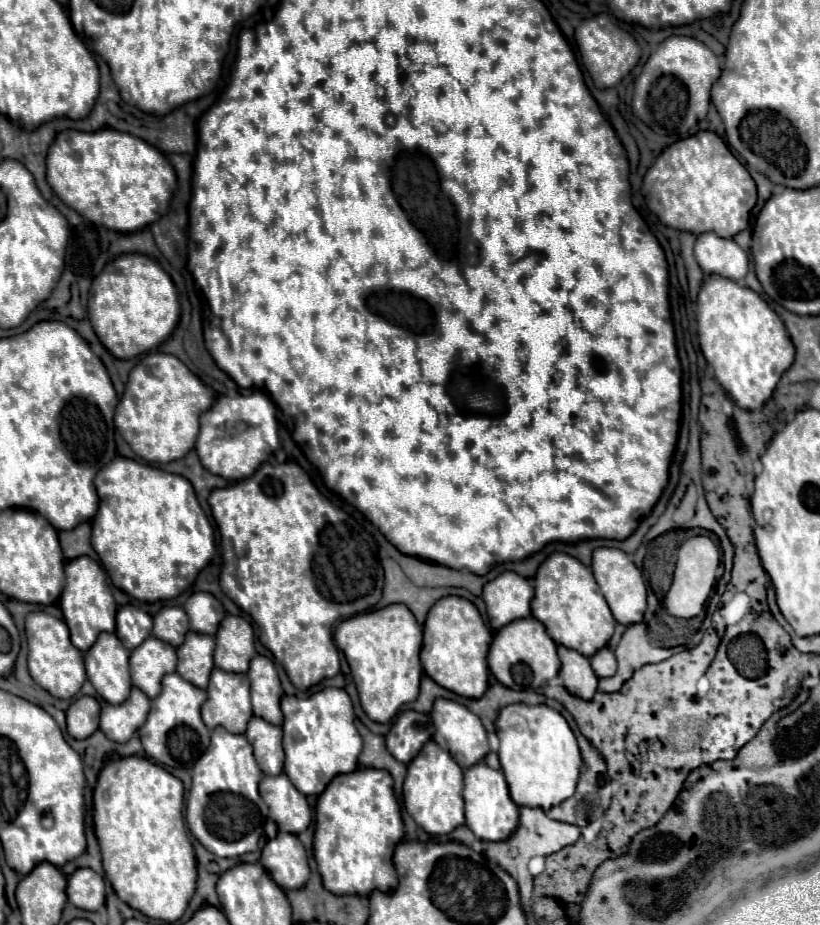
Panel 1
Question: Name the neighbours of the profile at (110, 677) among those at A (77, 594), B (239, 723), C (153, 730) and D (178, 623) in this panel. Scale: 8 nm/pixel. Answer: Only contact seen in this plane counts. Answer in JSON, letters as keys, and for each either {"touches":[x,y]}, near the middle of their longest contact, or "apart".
{"A":{"touches":[97,638]},"B":"apart","C":"apart","D":"apart"}

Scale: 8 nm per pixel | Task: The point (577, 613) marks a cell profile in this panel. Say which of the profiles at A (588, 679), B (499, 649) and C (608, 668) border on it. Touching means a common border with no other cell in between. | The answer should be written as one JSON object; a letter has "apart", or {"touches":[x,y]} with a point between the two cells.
{"A":{"touches":[574,650]},"B":{"touches":[545,629]},"C":{"touches":[598,650]}}

